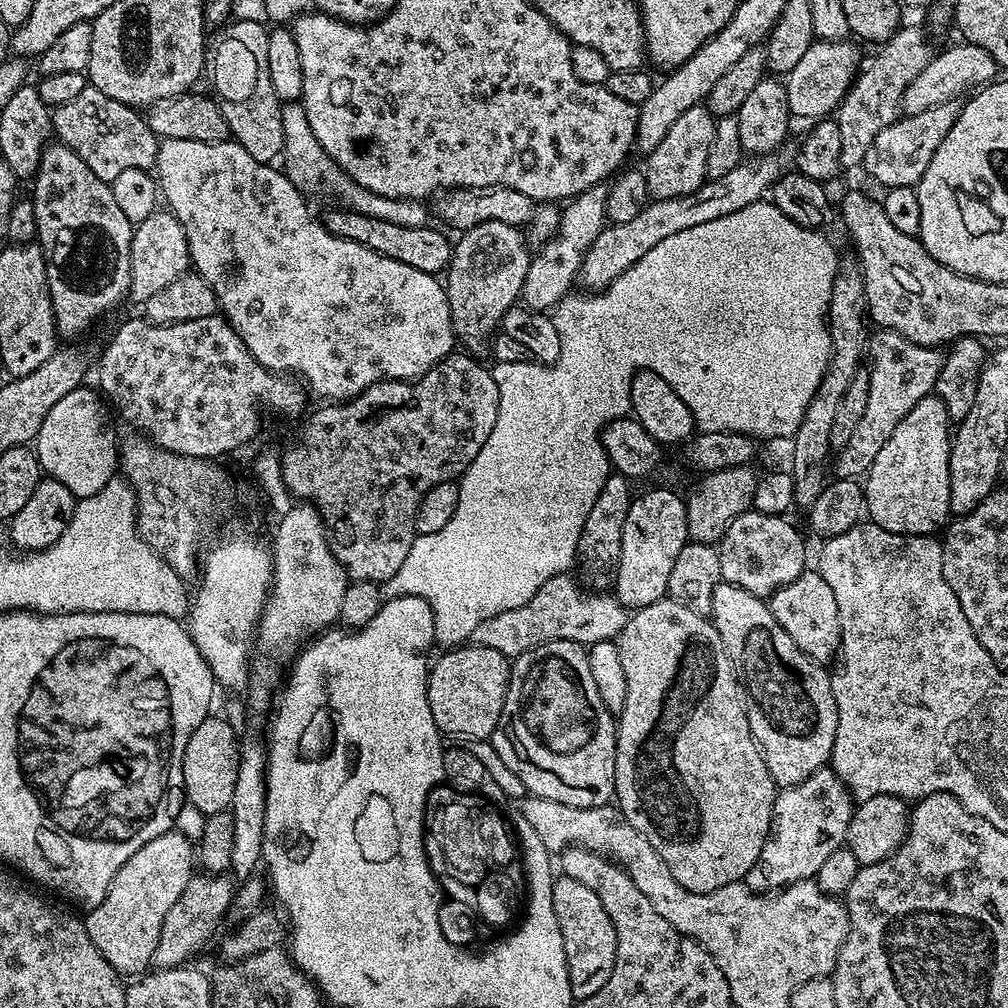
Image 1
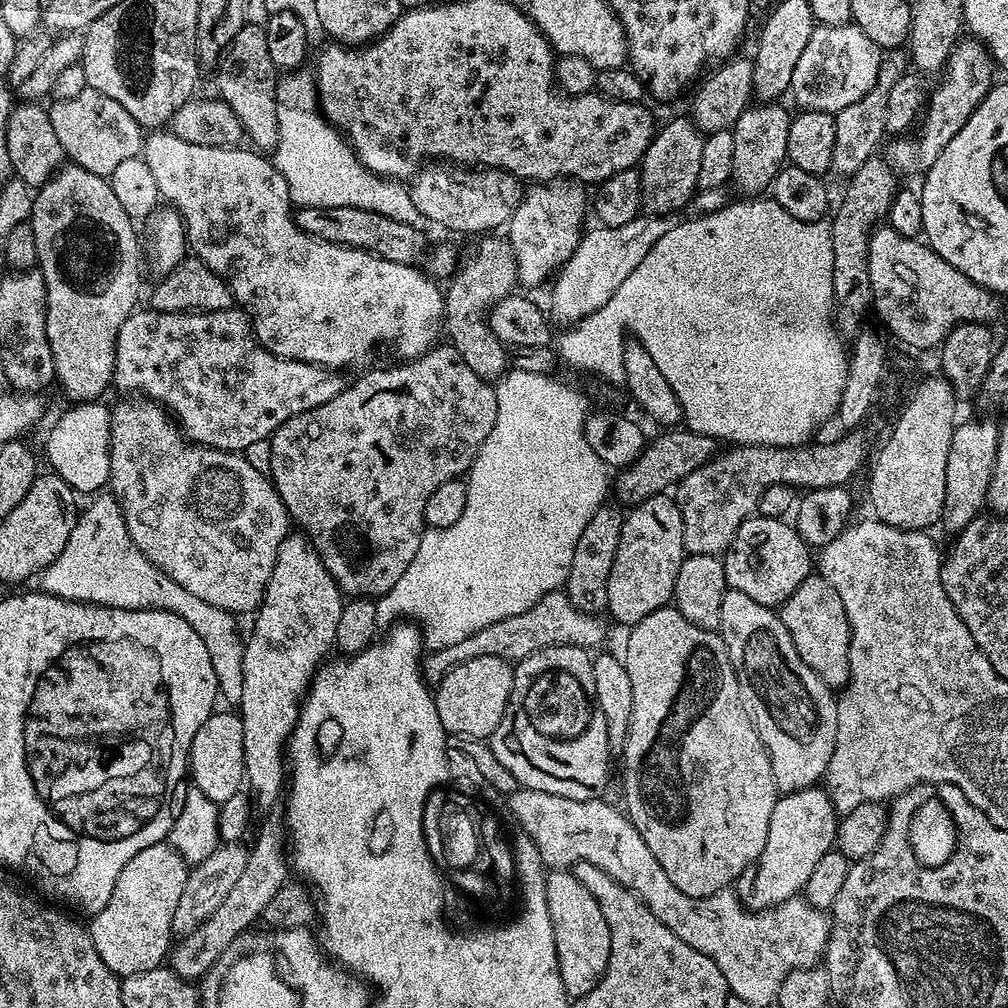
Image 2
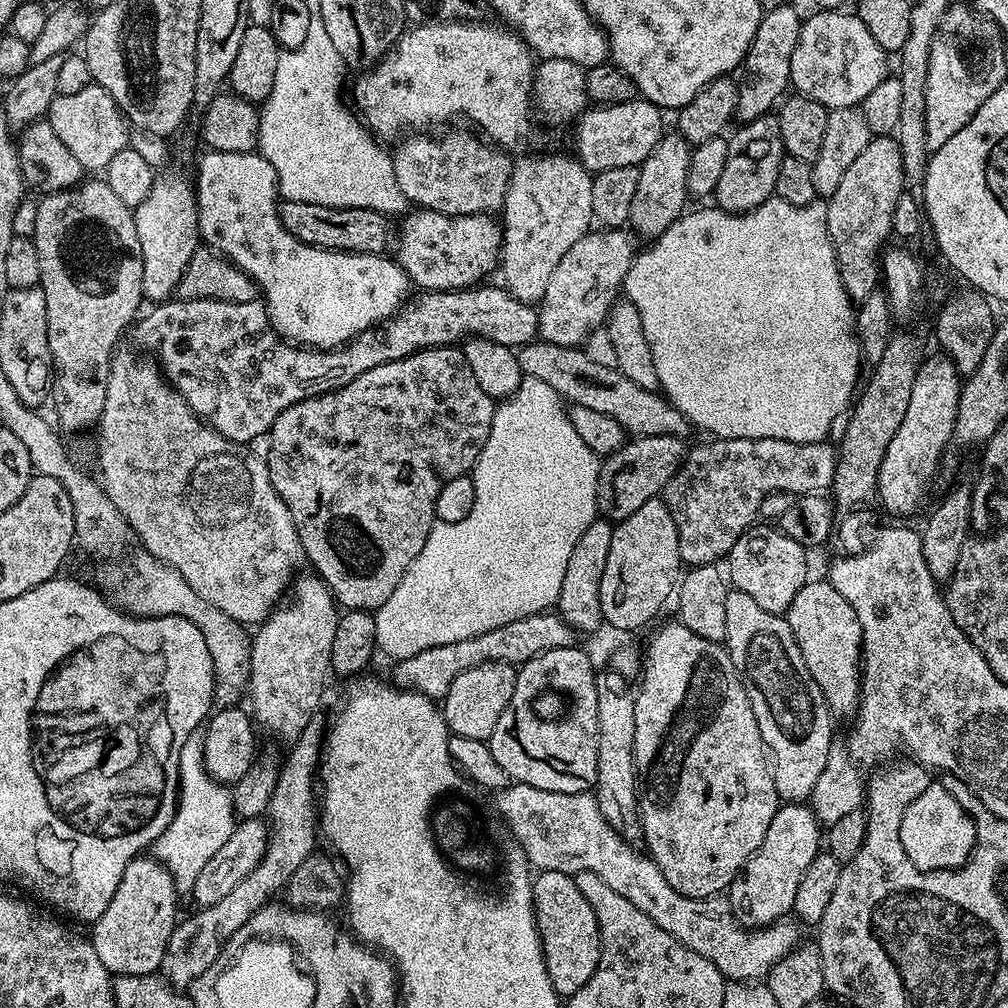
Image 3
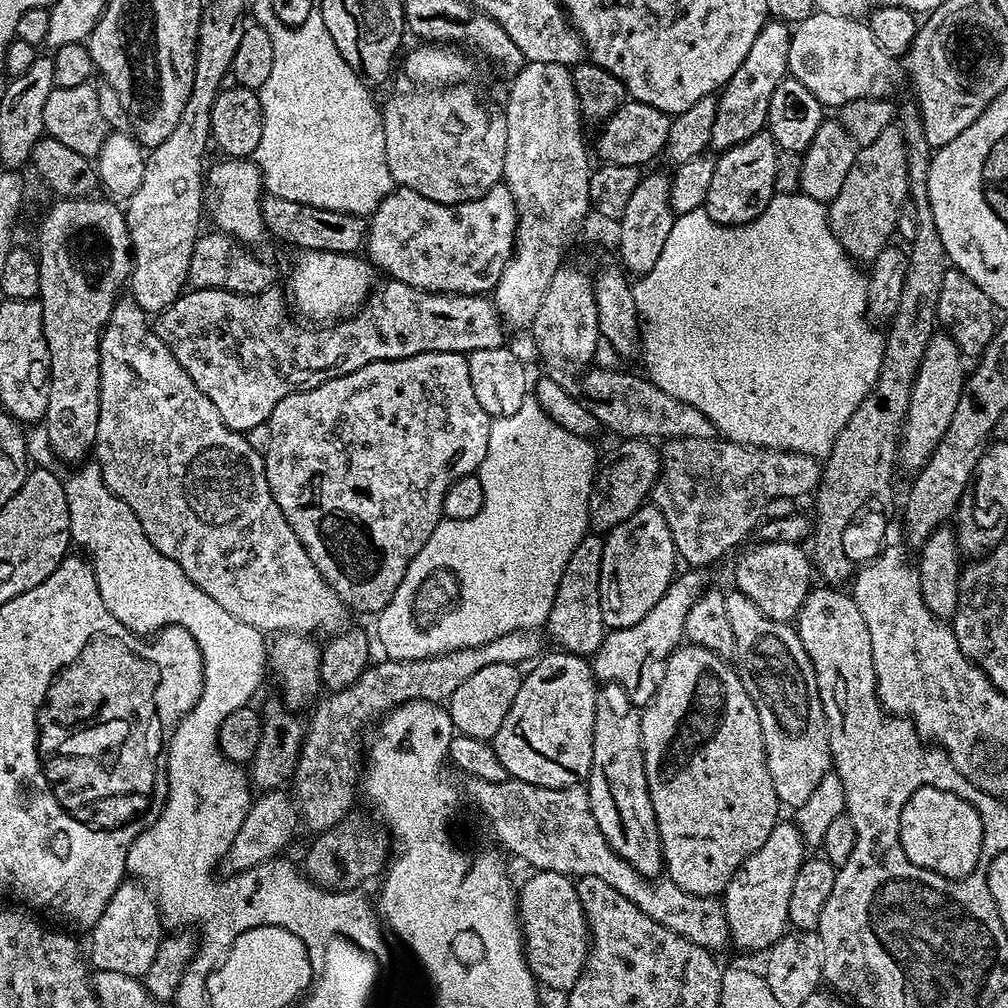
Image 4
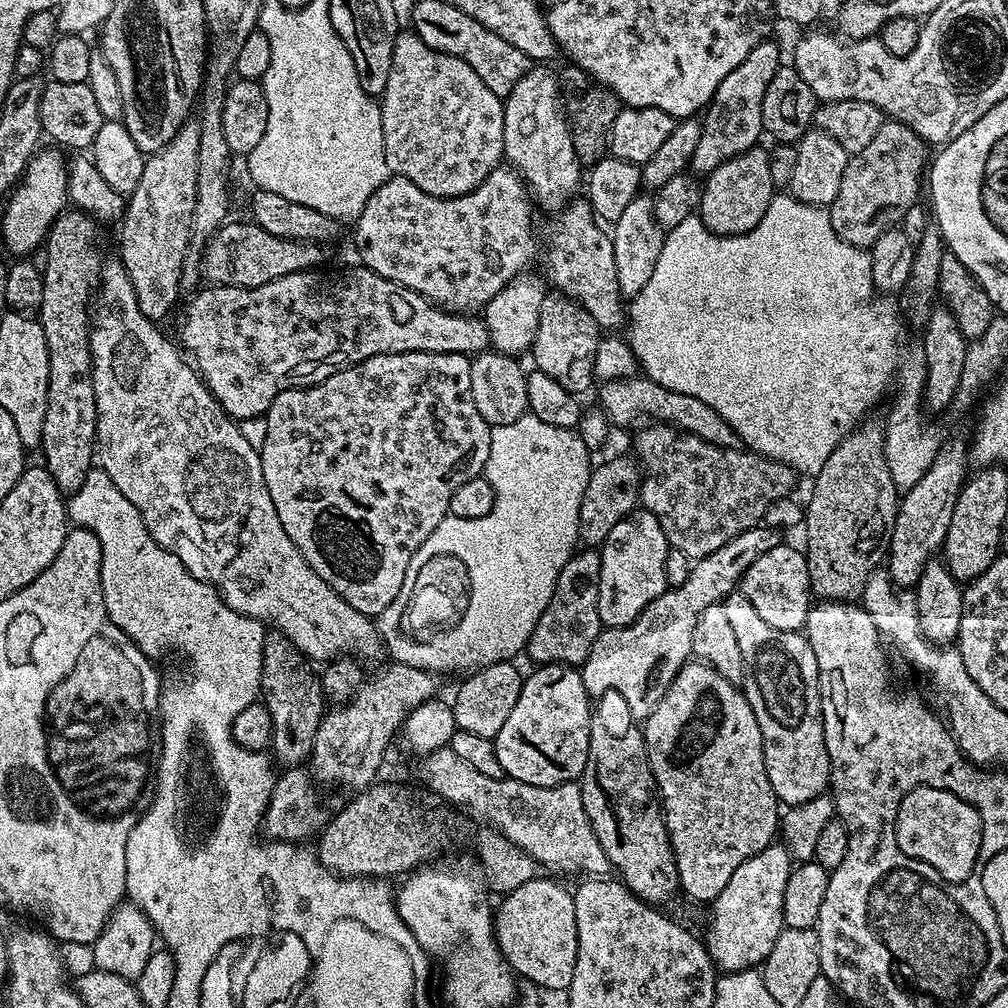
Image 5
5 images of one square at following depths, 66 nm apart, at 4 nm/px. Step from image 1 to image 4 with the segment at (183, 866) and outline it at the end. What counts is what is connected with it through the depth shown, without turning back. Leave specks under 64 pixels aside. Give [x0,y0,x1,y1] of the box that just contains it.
[90,882,165,978]

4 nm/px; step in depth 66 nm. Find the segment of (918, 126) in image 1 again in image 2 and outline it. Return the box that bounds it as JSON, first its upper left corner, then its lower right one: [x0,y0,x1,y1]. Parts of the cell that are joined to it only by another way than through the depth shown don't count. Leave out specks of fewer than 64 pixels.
[883,38,994,177]

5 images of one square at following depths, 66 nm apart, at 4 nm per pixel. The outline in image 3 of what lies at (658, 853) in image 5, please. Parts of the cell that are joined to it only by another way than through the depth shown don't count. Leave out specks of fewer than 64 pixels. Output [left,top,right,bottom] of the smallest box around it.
[594,667,641,842]

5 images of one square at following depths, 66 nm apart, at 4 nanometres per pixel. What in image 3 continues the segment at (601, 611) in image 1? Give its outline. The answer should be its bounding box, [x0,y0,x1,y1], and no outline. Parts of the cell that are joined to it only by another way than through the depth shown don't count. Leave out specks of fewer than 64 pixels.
[391,611,578,701]

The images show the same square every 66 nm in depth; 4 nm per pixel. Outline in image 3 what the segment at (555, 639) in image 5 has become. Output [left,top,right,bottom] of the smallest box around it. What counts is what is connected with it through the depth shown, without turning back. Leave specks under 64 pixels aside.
[554,518,613,634]

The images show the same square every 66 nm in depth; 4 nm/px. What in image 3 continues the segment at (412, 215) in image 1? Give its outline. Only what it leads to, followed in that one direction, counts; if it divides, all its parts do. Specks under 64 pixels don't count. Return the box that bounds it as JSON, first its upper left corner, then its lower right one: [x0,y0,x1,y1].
[257,22,406,214]

